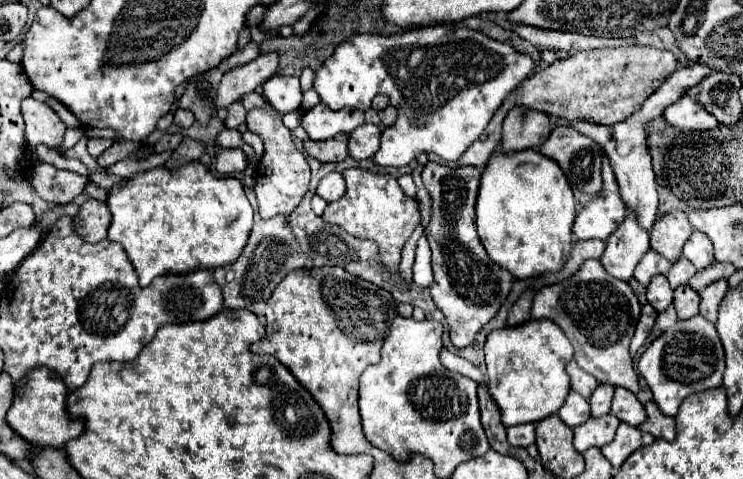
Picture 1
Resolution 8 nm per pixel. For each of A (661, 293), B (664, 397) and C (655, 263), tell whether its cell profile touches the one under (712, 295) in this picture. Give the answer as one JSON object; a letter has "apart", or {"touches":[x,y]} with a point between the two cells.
{"A":"apart","B":{"touches":[706,319]},"C":"apart"}

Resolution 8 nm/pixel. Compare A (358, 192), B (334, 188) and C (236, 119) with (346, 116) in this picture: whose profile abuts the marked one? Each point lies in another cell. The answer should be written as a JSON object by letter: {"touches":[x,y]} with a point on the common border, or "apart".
{"A":"apart","B":"apart","C":"apart"}

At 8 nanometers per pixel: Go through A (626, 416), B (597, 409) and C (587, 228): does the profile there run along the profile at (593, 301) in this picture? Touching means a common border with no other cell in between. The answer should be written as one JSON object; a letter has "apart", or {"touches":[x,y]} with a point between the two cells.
{"A":{"touches":[627,389]},"B":{"touches":[608,384]},"C":"apart"}

